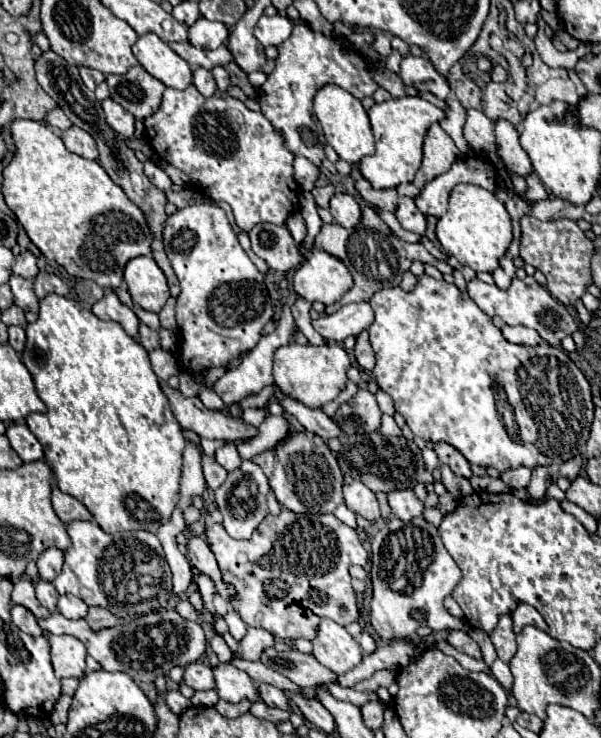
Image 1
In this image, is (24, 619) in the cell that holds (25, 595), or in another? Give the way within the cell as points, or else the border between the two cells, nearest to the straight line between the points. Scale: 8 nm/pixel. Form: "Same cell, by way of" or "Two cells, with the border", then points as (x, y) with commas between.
Two cells, with the border (12, 605), (18, 604), (21, 606), (25, 606), (25, 608), (31, 610), (31, 612), (33, 612), (33, 614), (38, 619)

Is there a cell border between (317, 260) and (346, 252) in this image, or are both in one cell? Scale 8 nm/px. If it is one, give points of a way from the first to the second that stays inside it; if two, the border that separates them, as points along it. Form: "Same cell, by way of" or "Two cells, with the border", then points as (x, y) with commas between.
Two cells, with the border (314, 247), (324, 250), (341, 260), (341, 262), (344, 262), (354, 280), (353, 287), (348, 292), (345, 292), (336, 304), (326, 305)

